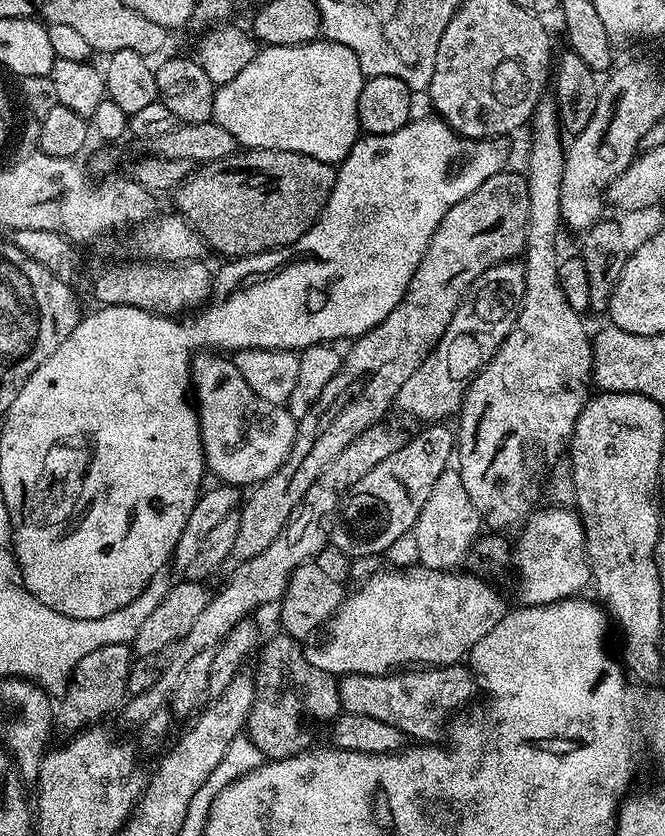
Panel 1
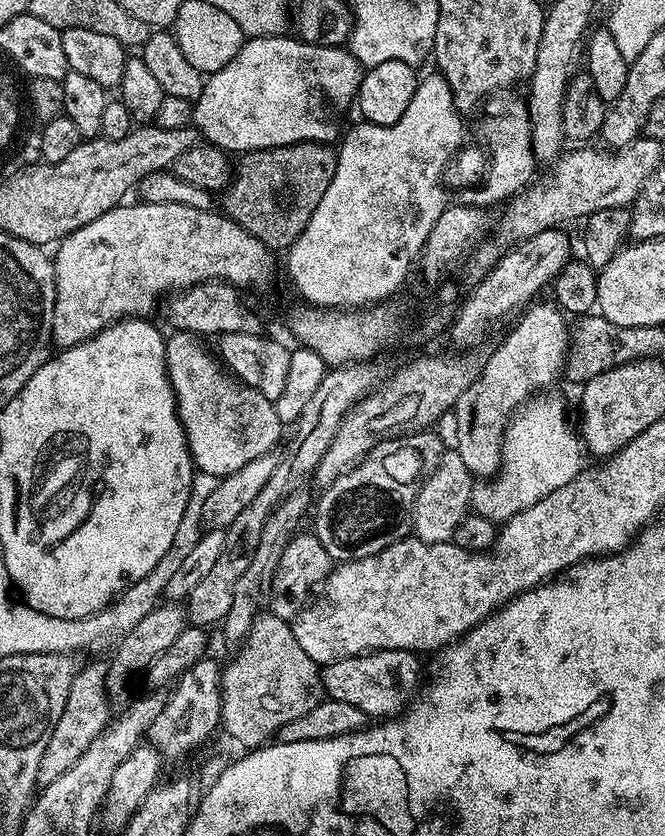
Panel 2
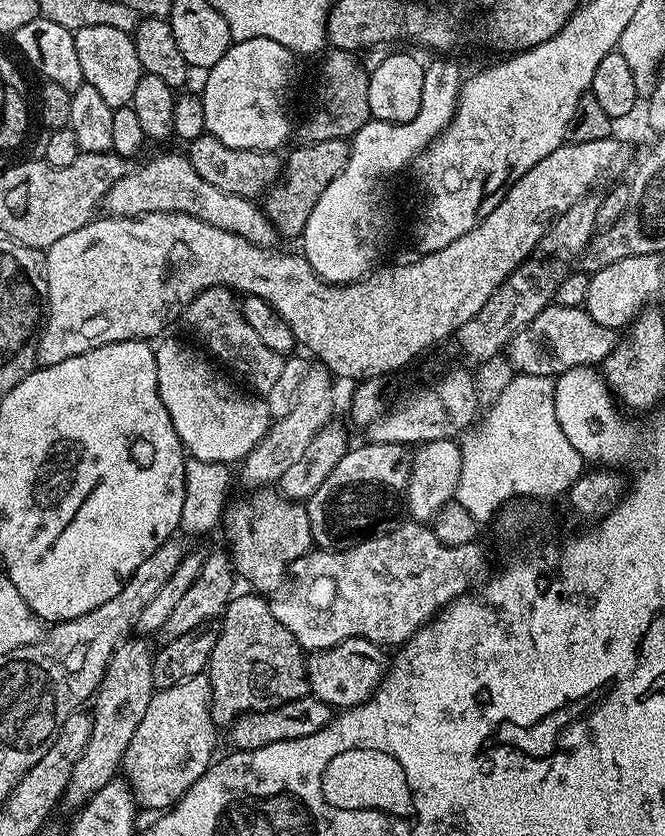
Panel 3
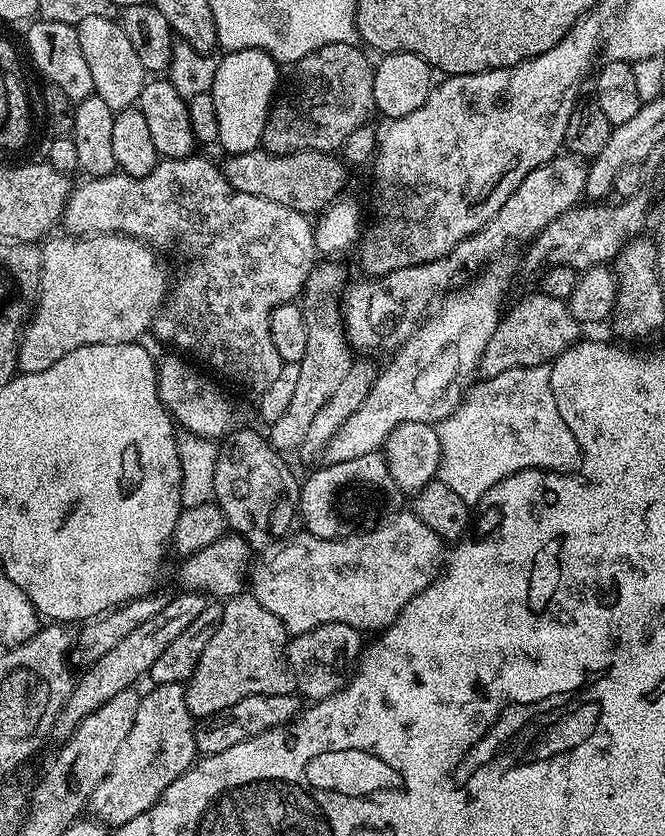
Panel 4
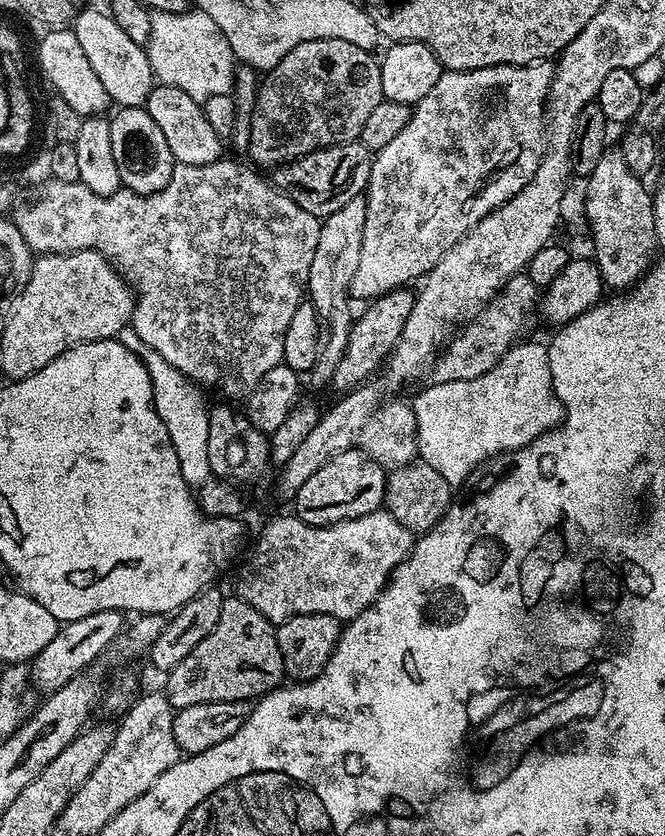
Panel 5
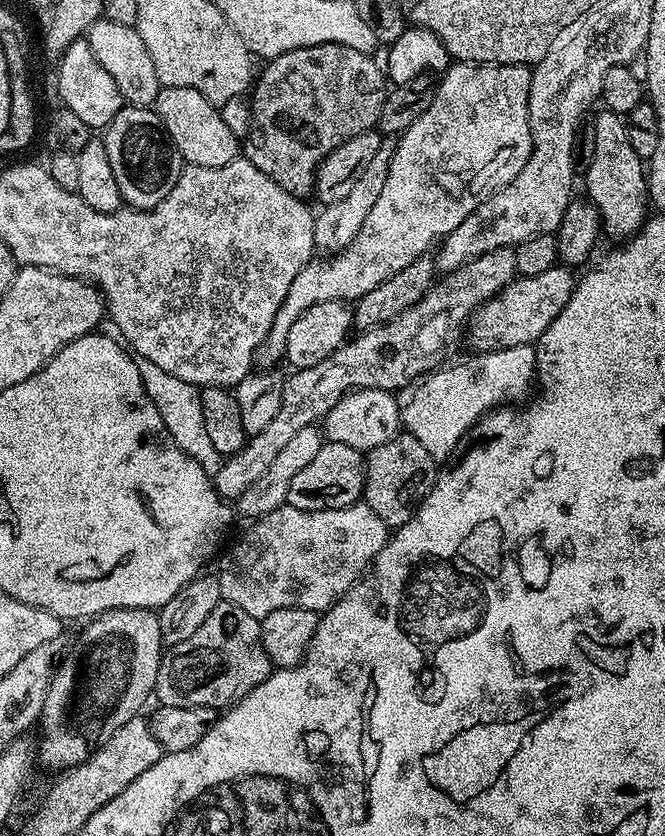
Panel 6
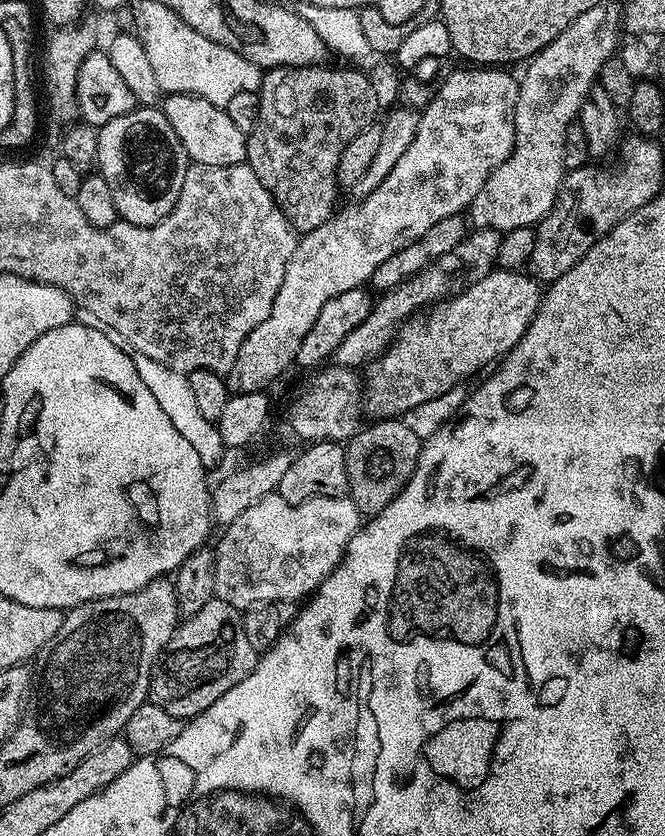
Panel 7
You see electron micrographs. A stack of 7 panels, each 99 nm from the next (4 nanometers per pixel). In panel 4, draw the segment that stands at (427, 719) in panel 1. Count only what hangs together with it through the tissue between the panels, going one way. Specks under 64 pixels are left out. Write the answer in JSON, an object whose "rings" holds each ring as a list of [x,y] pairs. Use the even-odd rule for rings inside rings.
{"rings":[[[323,624],[314,630],[303,632],[301,636],[292,636],[286,651],[295,691],[305,701],[315,702],[325,700],[343,688],[346,677],[357,667],[360,659],[360,636],[361,629],[351,628],[345,624]]]}

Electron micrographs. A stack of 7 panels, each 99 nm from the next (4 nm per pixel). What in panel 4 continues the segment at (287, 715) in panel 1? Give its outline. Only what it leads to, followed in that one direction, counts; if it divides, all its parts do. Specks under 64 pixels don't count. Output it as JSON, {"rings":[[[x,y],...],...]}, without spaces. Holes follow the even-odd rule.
{"rings":[[[251,594],[229,596],[223,605],[222,622],[218,622],[214,638],[202,650],[198,666],[184,684],[186,706],[196,718],[218,714],[247,696],[289,694],[294,688],[286,651],[290,633],[283,622]]]}

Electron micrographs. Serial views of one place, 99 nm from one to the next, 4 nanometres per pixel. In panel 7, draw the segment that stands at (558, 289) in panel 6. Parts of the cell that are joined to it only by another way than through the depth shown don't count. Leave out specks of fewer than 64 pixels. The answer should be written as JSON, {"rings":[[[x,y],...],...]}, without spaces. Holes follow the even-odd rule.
{"rings":[[[497,267],[486,278],[468,285],[463,292],[455,293],[407,319],[399,325],[398,335],[382,355],[367,365],[366,404],[384,418],[396,418],[422,402],[437,398],[456,385],[463,385],[467,376],[475,374],[487,364],[495,365],[508,355],[509,350],[526,334],[536,311],[540,308],[542,284],[524,270]]]}

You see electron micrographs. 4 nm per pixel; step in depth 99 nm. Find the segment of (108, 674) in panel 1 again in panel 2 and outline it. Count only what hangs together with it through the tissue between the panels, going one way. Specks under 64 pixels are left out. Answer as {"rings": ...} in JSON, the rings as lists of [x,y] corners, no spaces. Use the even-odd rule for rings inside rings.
{"rings":[[[96,660],[93,664],[81,667],[77,671],[74,682],[70,686],[70,694],[66,694],[66,706],[62,706],[62,718],[58,718],[58,726],[54,726],[54,734],[46,742],[46,750],[42,750],[42,762],[38,762],[37,785],[43,786],[54,782],[54,778],[66,774],[82,754],[86,754],[86,746],[102,734],[102,730],[113,719],[113,705],[108,695],[108,664]]]}

